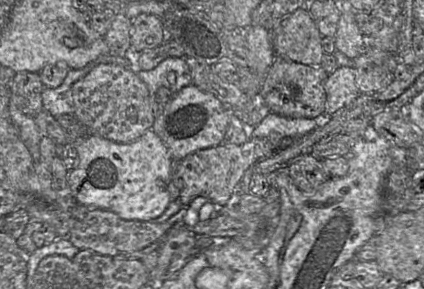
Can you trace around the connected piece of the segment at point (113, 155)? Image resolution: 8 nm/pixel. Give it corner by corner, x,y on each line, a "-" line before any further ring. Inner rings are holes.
45,109
34,119
40,131
56,144
73,144
76,147
76,168
69,171
68,183
78,205
109,210
124,220
145,222
150,222
165,212
171,202
168,187
172,181
173,157
152,129
132,142
118,143
98,136
72,139
57,119

